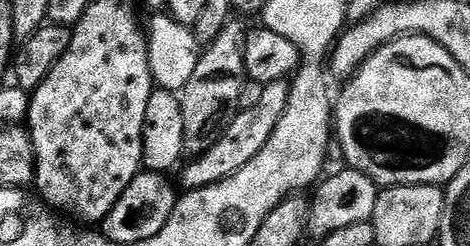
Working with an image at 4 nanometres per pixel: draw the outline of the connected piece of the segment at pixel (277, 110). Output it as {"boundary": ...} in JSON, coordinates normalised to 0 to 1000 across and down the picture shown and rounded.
{"boundary":[[[594,333],[587,341],[564,346],[557,362],[553,419],[536,431],[536,447],[513,447],[479,508],[477,533],[466,549],[464,573],[449,602],[428,626],[415,630],[413,650],[396,687],[389,679],[387,748],[389,768],[411,772],[415,764],[440,764],[528,675],[553,610],[562,610],[562,577],[579,561],[579,528],[596,496],[596,480],[609,443],[613,382],[617,378],[617,341]]]}

